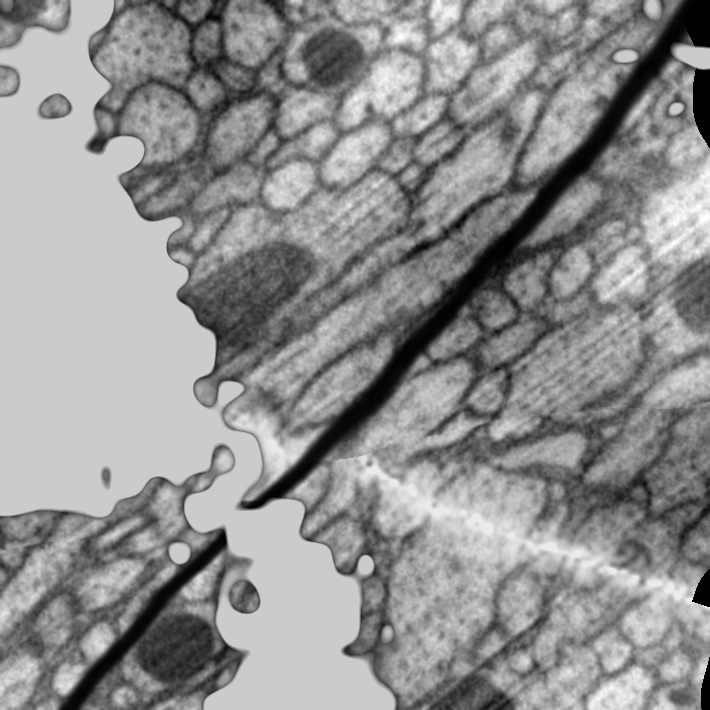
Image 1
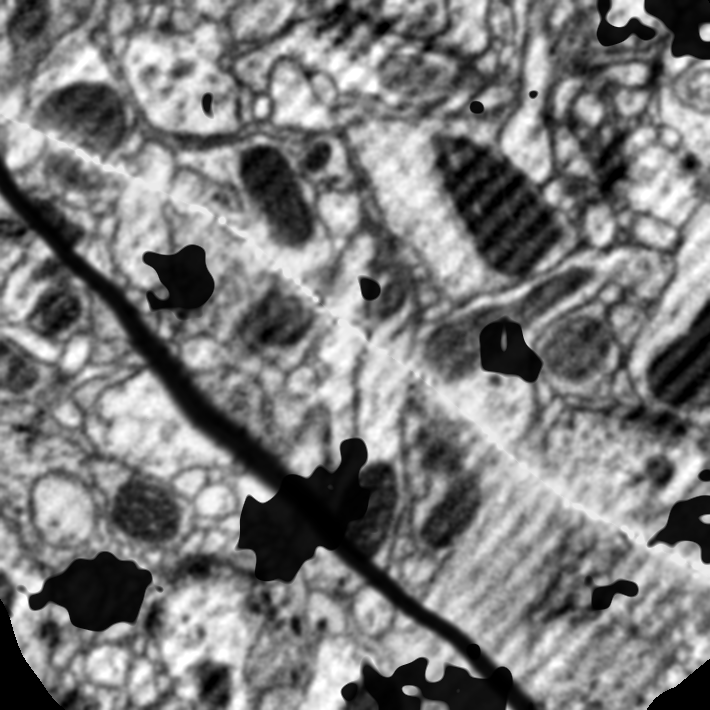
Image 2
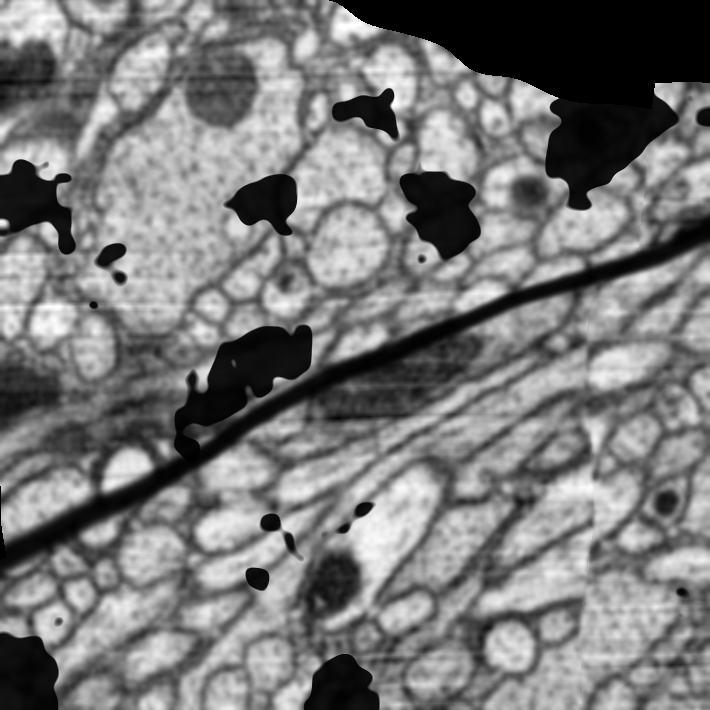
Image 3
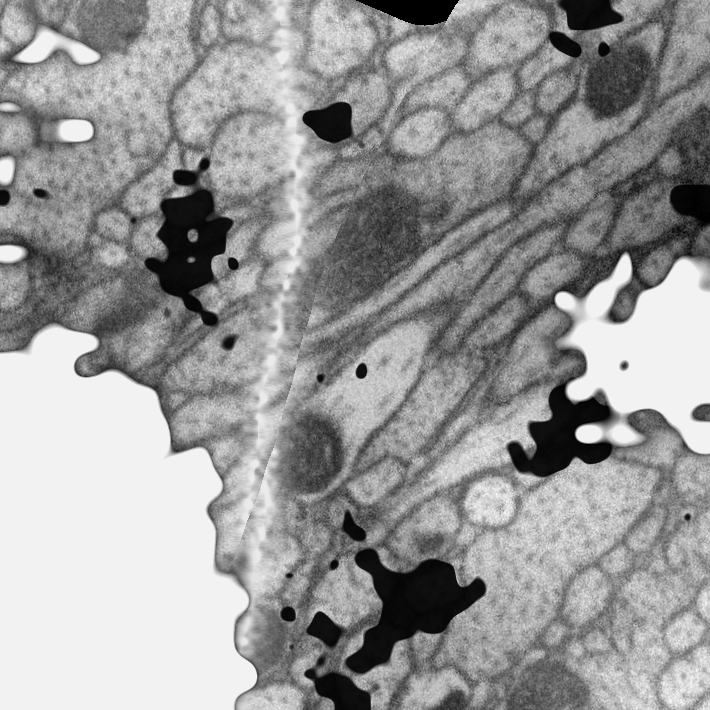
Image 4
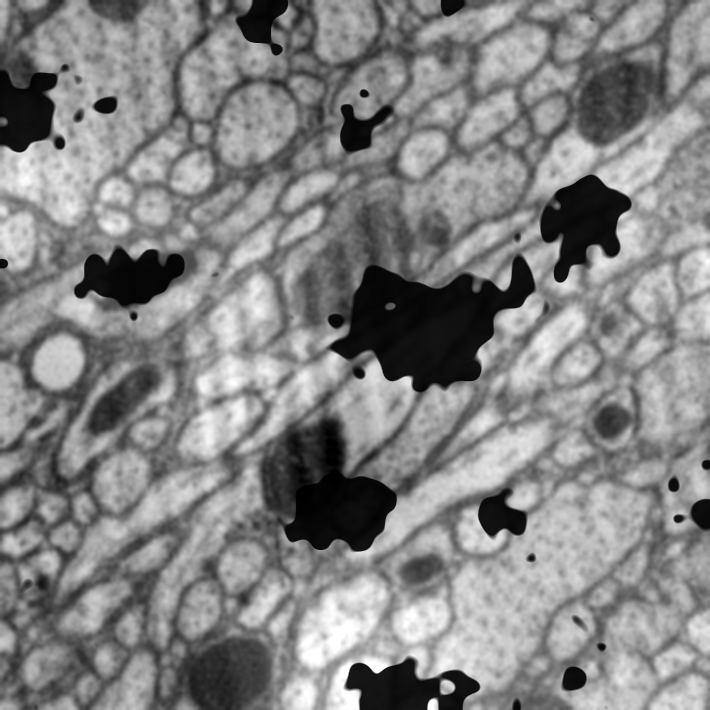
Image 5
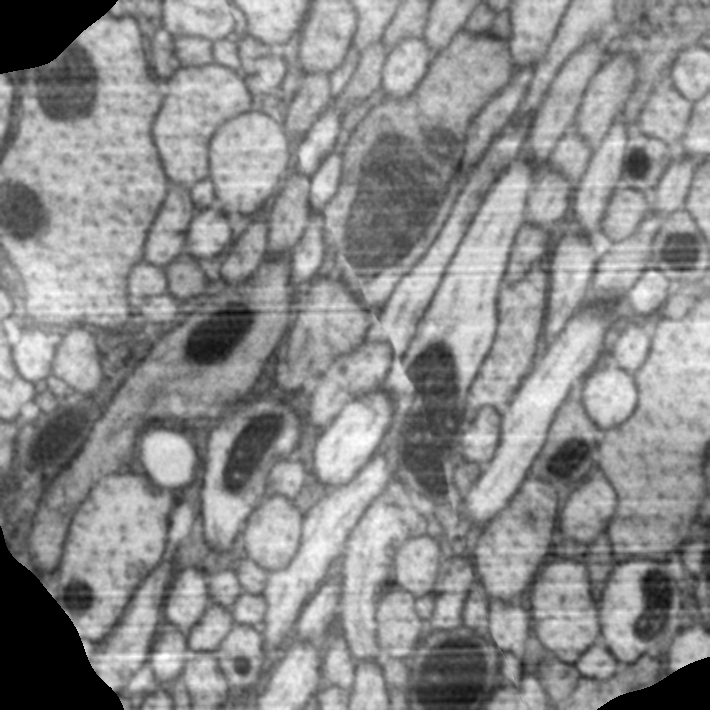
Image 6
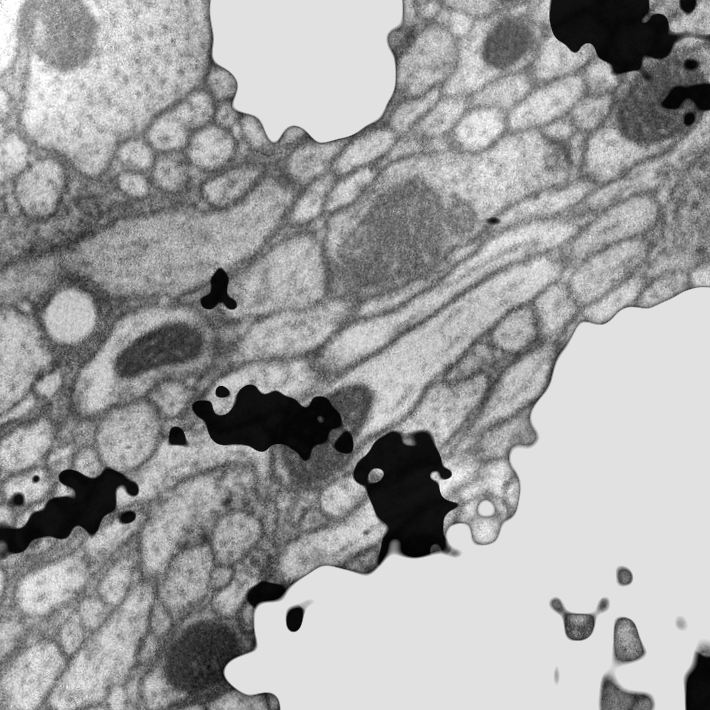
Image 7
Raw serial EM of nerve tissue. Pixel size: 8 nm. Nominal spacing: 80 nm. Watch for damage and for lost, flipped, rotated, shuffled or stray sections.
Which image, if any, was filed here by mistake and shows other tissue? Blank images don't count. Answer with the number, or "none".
2

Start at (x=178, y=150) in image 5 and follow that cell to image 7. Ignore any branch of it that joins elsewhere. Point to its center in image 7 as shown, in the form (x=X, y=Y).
(x=168, y=133)

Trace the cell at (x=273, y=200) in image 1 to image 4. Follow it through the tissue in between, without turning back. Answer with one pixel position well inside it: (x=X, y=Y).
(x=419, y=133)

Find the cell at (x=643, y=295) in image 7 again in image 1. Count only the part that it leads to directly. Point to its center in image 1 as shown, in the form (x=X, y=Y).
(x=524, y=282)

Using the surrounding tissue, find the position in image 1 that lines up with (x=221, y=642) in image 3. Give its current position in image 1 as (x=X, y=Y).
(x=152, y=567)

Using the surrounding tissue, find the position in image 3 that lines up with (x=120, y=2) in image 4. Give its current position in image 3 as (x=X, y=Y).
(x=230, y=72)

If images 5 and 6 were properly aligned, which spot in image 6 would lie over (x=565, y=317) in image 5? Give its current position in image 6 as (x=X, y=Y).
(x=597, y=173)

